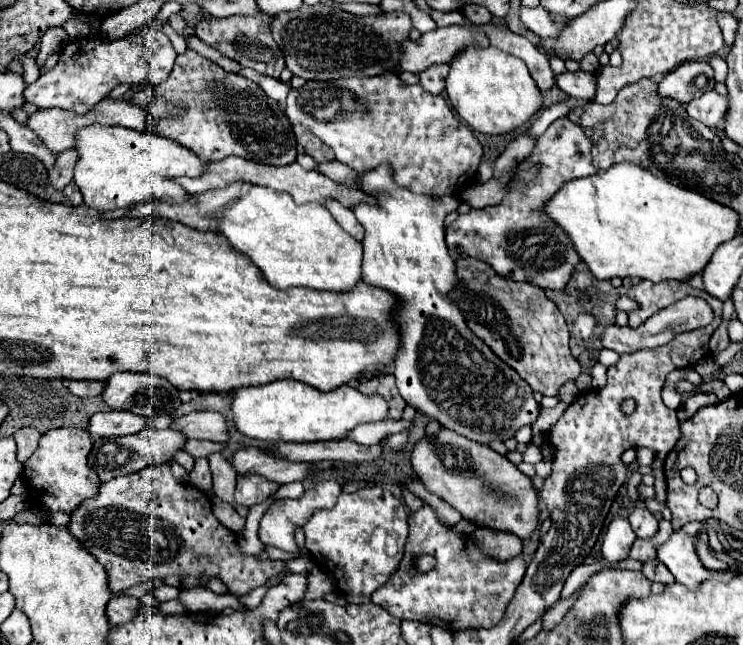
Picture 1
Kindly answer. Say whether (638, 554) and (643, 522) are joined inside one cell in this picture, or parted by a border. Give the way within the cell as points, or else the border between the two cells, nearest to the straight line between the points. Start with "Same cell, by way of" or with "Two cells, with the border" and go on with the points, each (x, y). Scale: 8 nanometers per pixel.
Two cells, with the border (637, 539), (645, 539), (654, 536), (658, 532), (659, 522)

